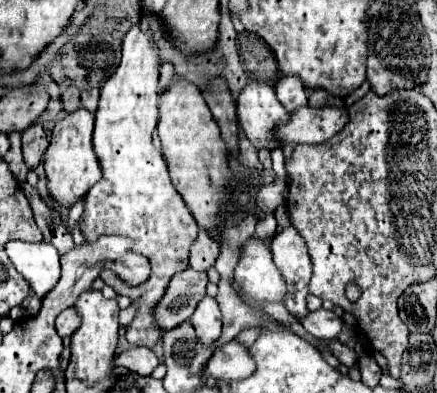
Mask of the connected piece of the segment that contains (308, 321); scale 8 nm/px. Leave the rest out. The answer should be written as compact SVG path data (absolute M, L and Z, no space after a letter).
M317 309L313 313L307 313L305 319L299 319L303 323L303 327L315 335L317 339L323 341L331 341L337 339L341 329L343 329L343 319L337 317L333 311L325 311L325 309Z

